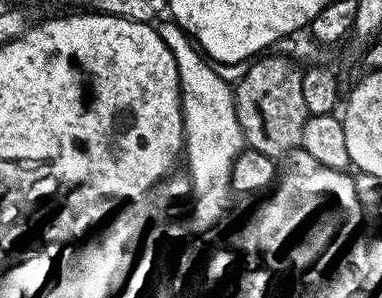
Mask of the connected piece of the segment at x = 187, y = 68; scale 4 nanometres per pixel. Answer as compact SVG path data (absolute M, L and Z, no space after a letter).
M163 19L157 25L161 39L165 39L165 47L173 51L173 59L177 63L177 75L179 76L179 98L183 108L183 143L185 146L185 161L187 157L186 176L191 178L191 204L189 206L189 225L192 230L199 233L207 233L227 213L227 208L232 208L231 176L233 175L233 163L237 155L245 148L243 132L237 123L237 111L235 110L235 91L232 82L226 81L220 70L200 50L194 40L183 32L174 19Z

